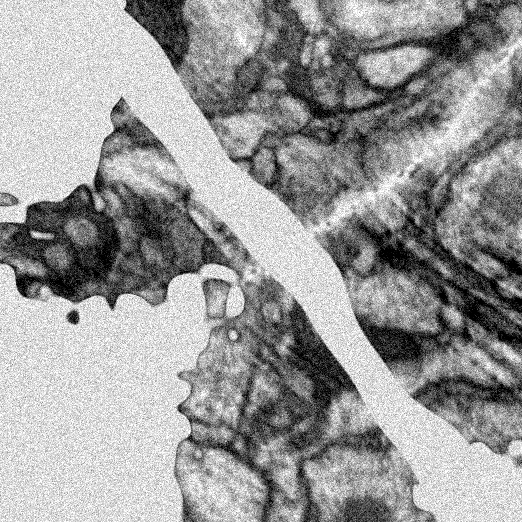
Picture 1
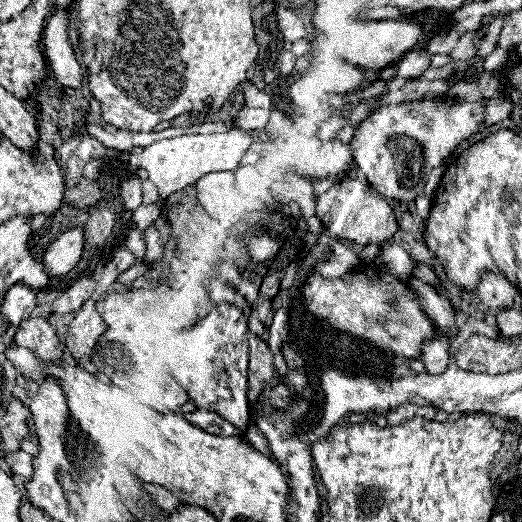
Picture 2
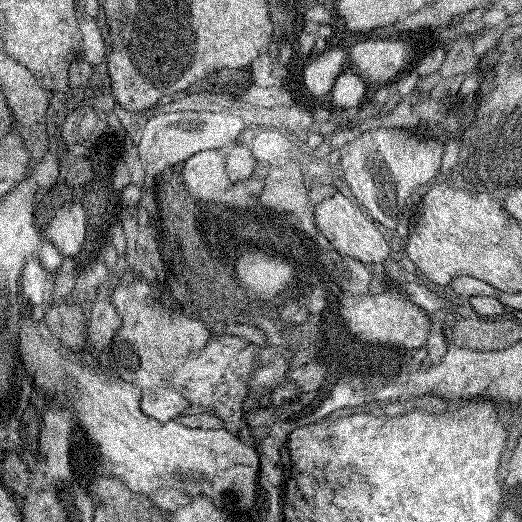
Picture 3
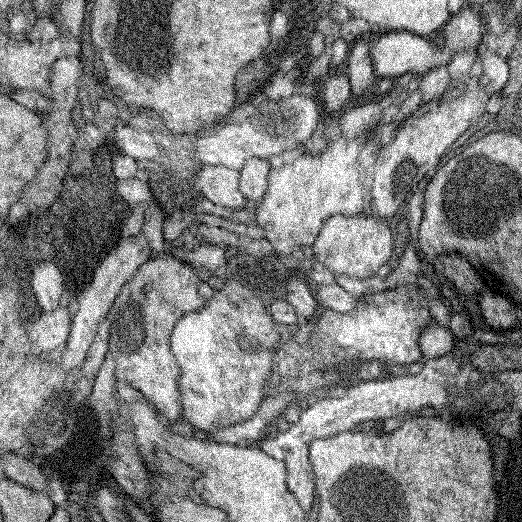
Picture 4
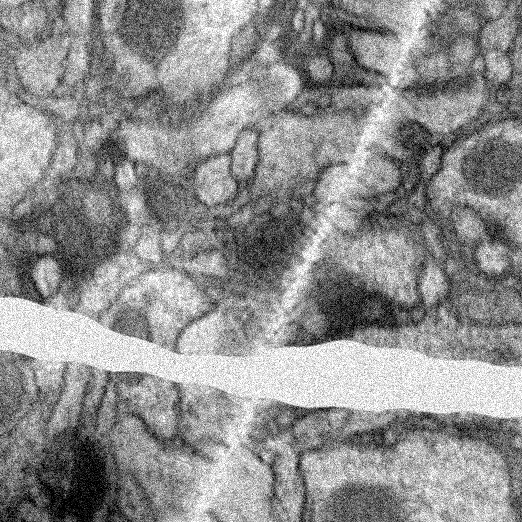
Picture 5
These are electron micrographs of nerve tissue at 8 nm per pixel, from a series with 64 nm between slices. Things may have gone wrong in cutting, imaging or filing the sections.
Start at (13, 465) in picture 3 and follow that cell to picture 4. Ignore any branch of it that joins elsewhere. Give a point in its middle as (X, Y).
(21, 470)

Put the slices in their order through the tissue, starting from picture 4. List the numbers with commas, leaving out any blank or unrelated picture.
4, 5, 1, 2, 3

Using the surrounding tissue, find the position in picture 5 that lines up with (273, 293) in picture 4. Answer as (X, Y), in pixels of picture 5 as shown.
(278, 263)

